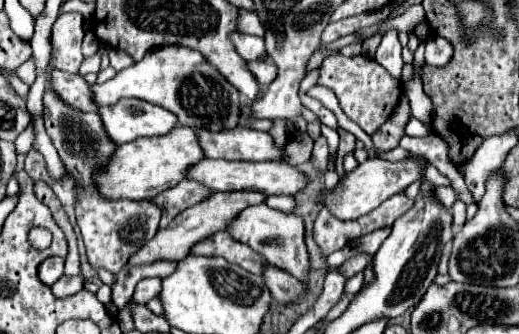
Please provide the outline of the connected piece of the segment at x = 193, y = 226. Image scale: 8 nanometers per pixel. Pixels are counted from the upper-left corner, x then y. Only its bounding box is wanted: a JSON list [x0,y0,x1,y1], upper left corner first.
[127,192,265,266]

